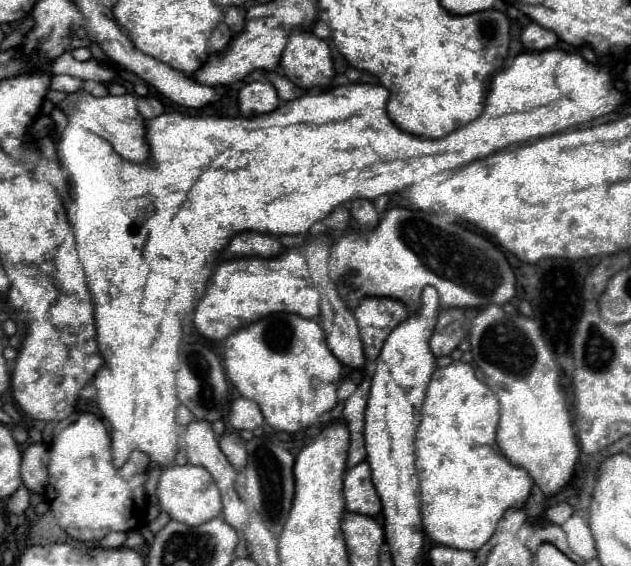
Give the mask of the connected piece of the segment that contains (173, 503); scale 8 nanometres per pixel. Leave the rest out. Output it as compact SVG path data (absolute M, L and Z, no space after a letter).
M173 465L173 467L163 469L159 477L159 485L157 485L157 497L159 497L161 511L165 511L171 519L179 523L187 523L189 527L197 527L199 523L205 523L215 517L223 519L222 512L225 505L222 505L221 510L221 496L223 503L223 493L219 495L219 489L213 477L209 475L209 471L203 467L195 467L195 465L181 465L181 467Z

